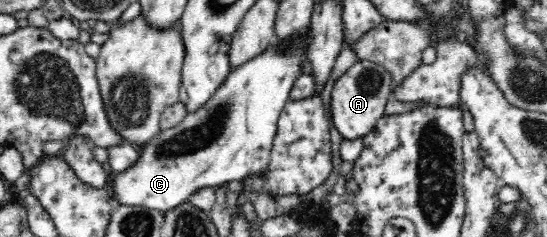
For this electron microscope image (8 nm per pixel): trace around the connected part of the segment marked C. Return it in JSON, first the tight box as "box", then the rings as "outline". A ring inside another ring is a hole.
{"box":[109,27,311,213],"outline":[[[310,27],[305,33],[293,33],[291,38],[288,38],[283,42],[279,42],[279,40],[275,41],[273,39],[266,48],[266,51],[263,51],[259,56],[256,56],[247,63],[241,63],[241,65],[237,65],[237,67],[230,67],[227,77],[225,77],[223,83],[221,83],[221,87],[209,97],[209,101],[206,101],[201,107],[195,109],[195,111],[188,111],[187,115],[185,115],[185,119],[183,119],[179,126],[172,127],[171,129],[163,129],[163,131],[160,131],[149,142],[142,145],[139,148],[139,157],[137,157],[137,161],[135,161],[129,169],[112,173],[109,177],[109,187],[113,198],[117,200],[117,205],[141,206],[165,213],[167,210],[173,209],[173,207],[188,201],[189,196],[196,193],[199,189],[218,187],[223,184],[228,184],[231,181],[242,181],[247,175],[261,173],[263,169],[266,169],[270,159],[273,139],[278,130],[277,123],[280,113],[283,111],[285,104],[290,100],[290,91],[293,89],[293,84],[296,82],[296,79],[304,74],[303,63],[305,63],[305,60],[309,60],[309,45],[311,45]]]}

